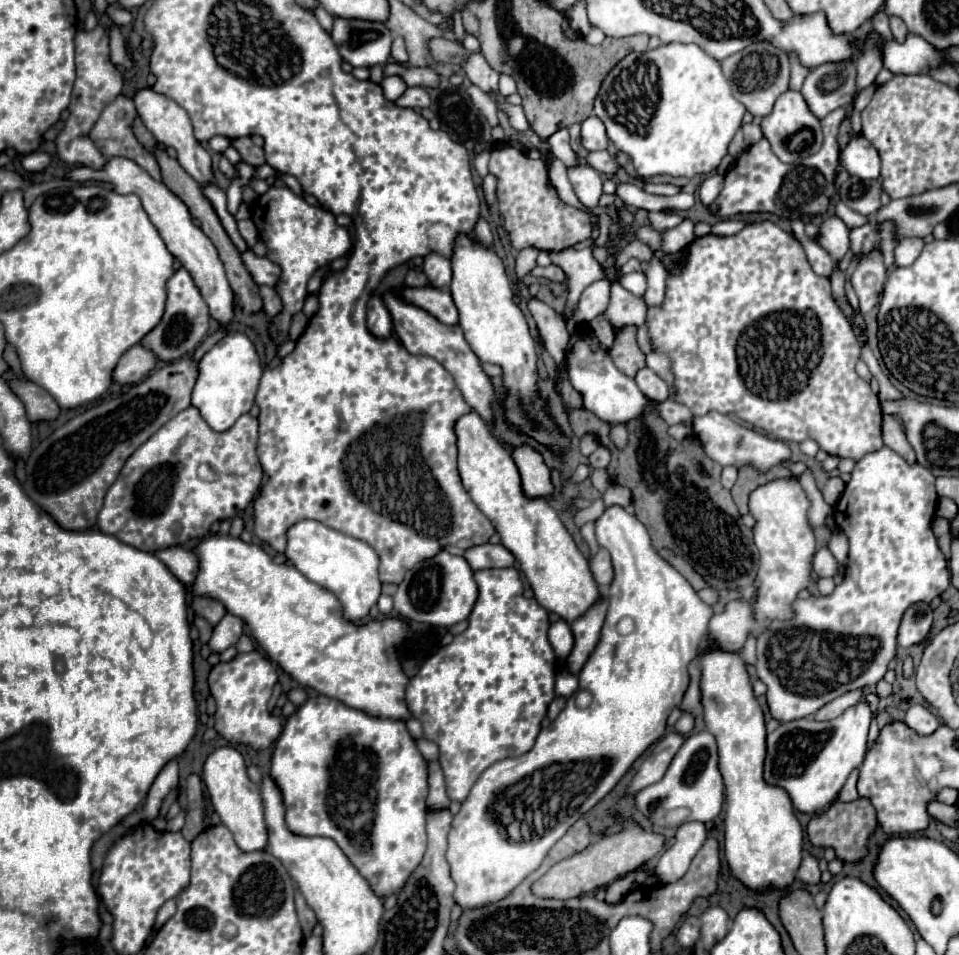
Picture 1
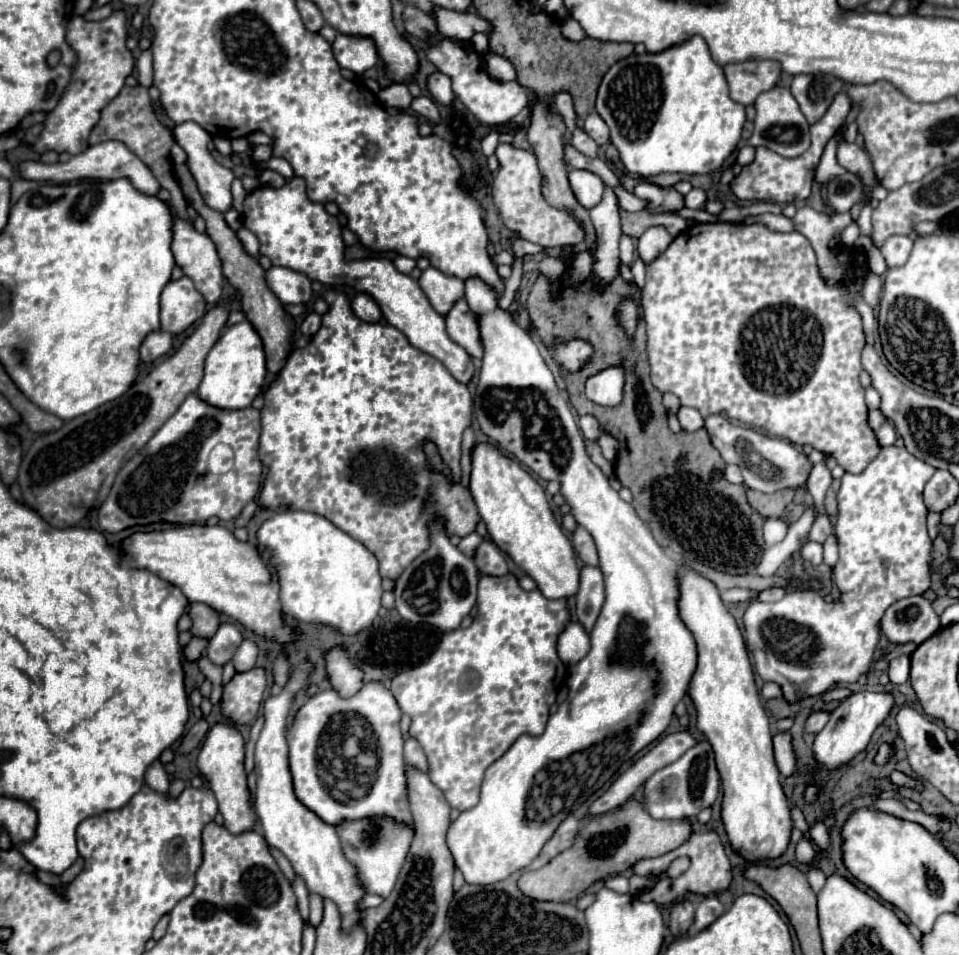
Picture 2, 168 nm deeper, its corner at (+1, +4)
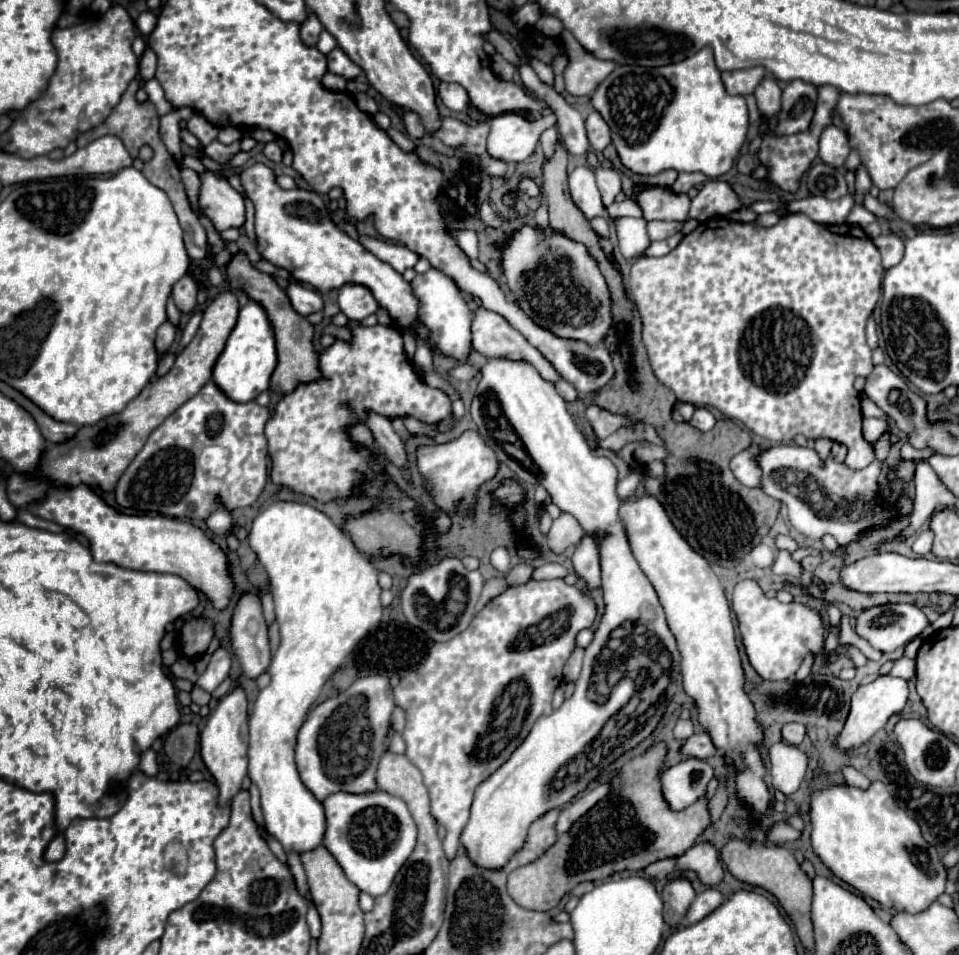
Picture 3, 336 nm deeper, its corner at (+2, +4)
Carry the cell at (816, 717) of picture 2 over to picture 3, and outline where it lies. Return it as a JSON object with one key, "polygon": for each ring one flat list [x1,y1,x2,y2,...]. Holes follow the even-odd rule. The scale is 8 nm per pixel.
{"polygon":[[791,722,791,724,785,724,783,726,783,738,785,738,785,742,789,742,793,746,801,744,803,738,805,738,805,734,807,734,807,728,803,724]]}

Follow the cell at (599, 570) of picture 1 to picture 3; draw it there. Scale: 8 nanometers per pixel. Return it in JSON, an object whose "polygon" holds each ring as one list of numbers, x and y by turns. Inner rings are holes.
{"polygon":[[561,514,557,520,553,520,553,526,549,530,549,548,553,552,563,552,567,546,579,546,583,538,583,530,579,522,571,514]]}

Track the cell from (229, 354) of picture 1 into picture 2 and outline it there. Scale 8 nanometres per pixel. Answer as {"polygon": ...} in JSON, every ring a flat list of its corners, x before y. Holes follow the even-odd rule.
{"polygon":[[244,320,238,324,228,326,228,330,222,332,220,340,214,344,206,358,204,366,204,378,198,388,198,396,218,408,248,408,252,400,262,392,266,378,266,356,260,334,254,330,254,326]]}

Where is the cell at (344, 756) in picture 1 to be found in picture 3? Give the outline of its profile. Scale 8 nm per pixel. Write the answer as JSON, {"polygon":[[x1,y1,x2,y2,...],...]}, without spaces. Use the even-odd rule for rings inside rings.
{"polygon":[[365,676,347,690,311,708,297,734,295,762,307,790,325,802,335,792,367,794,379,790,377,766,387,752,387,734,391,730,391,712,395,710,389,678]]}

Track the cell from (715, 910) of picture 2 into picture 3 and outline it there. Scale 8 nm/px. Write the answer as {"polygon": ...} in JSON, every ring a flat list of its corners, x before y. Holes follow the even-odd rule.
{"polygon":[[707,888,705,892,697,894,697,898,693,900,693,904,691,904,689,912,687,912,687,920,691,924,697,924,697,922,701,922,701,918,709,916,721,904,723,904,721,892,717,892,715,888]]}

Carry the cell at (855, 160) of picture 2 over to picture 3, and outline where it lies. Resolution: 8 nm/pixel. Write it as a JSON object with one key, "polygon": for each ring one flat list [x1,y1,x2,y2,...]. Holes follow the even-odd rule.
{"polygon":[[827,126,819,140,819,158,829,166,843,168,851,148,847,142,847,134,837,126]]}

